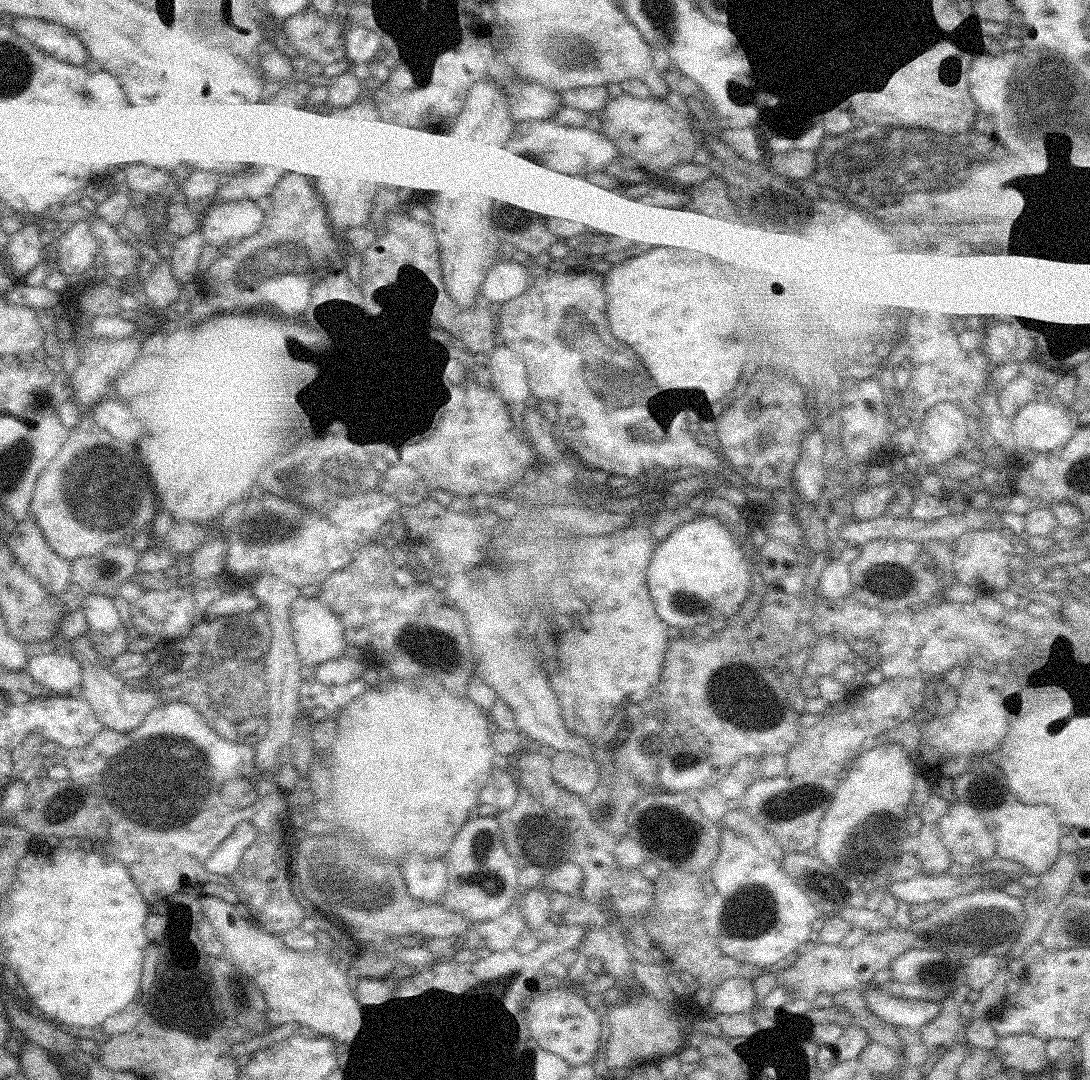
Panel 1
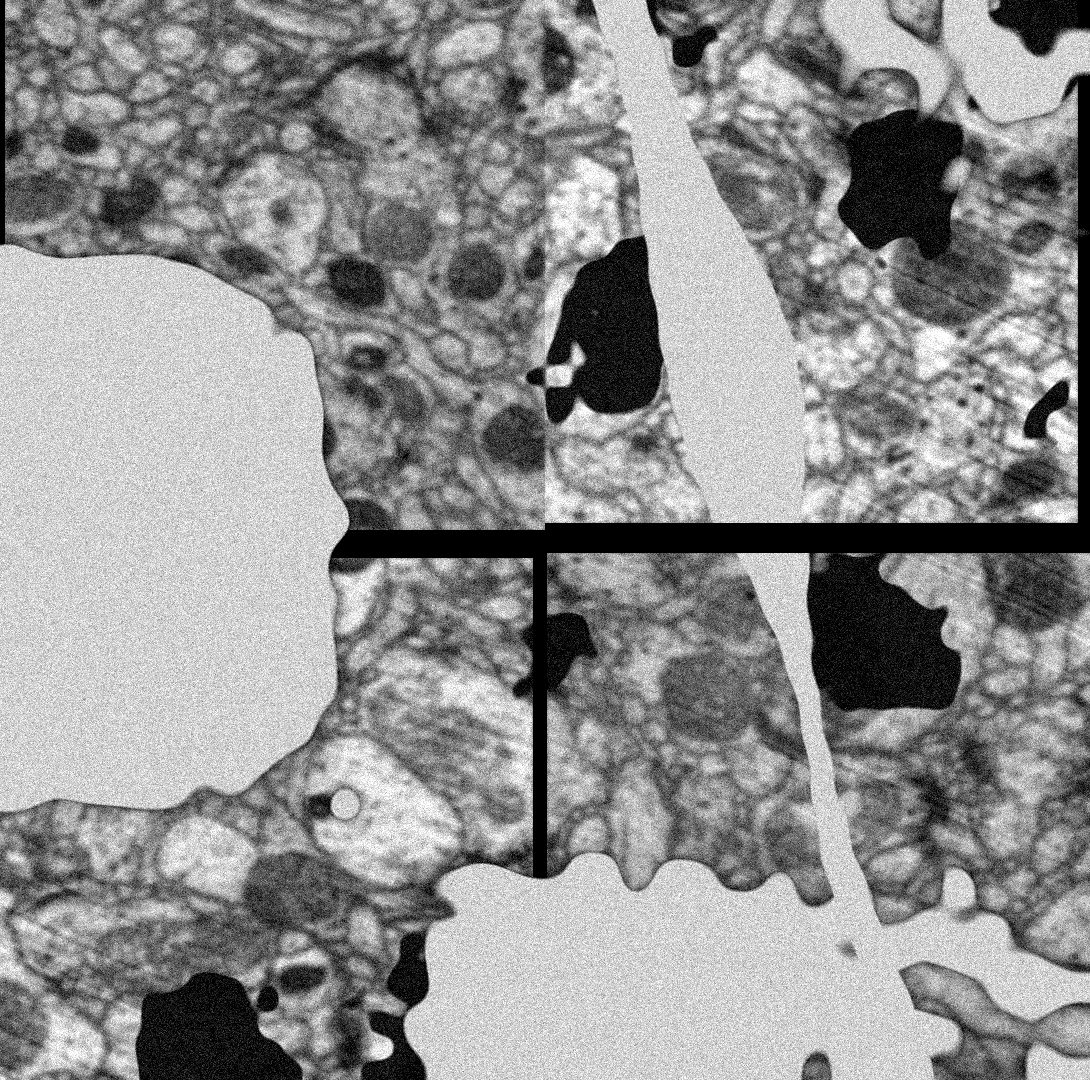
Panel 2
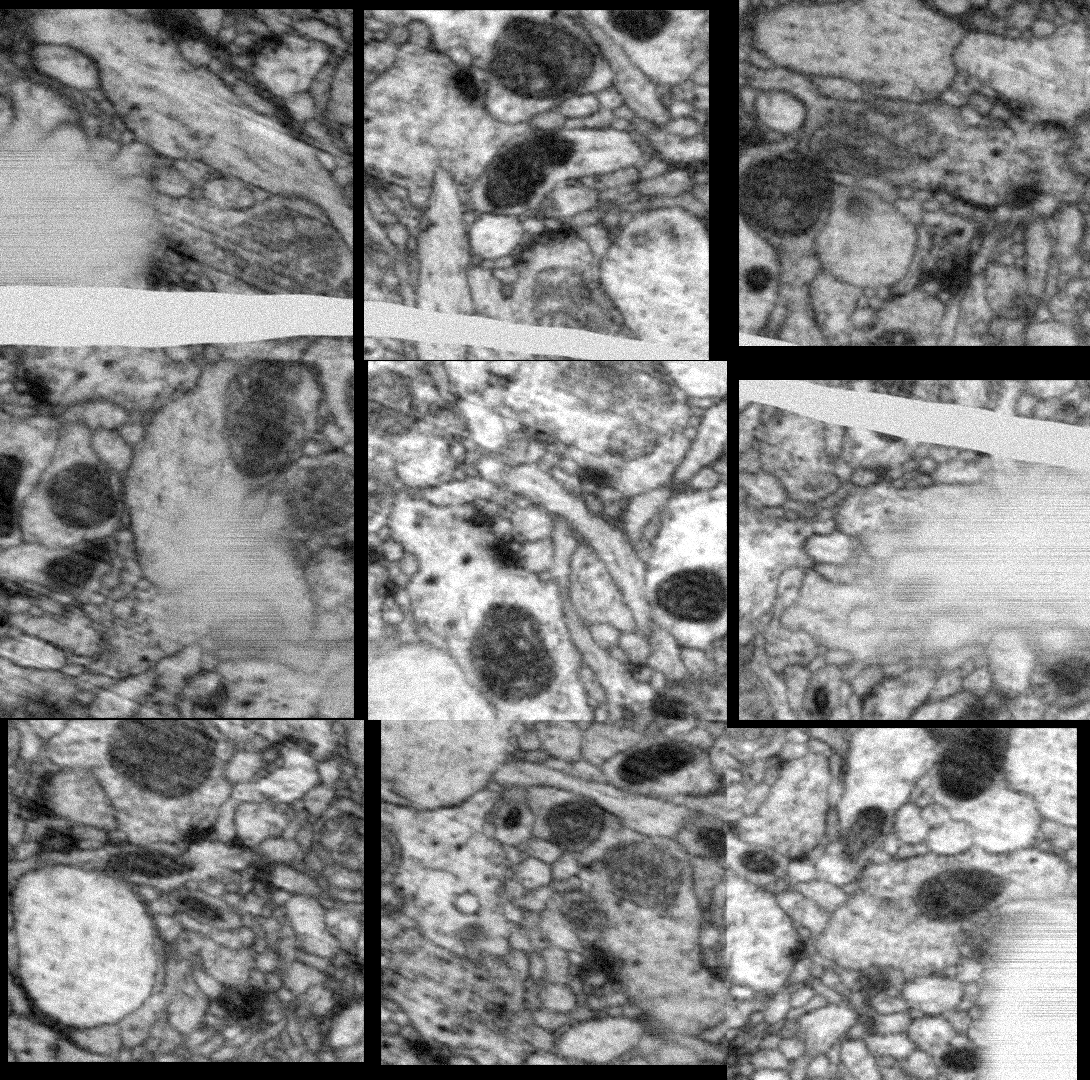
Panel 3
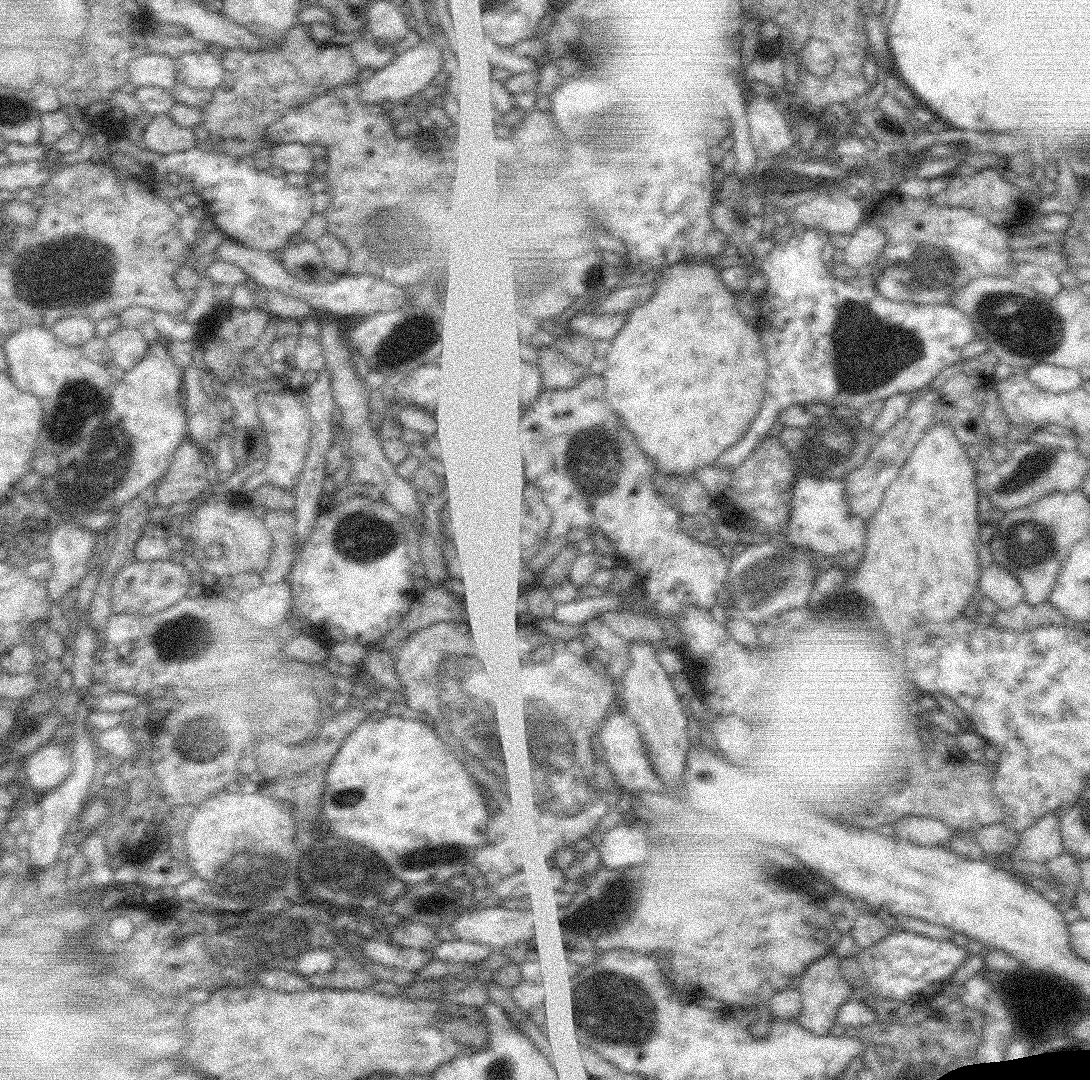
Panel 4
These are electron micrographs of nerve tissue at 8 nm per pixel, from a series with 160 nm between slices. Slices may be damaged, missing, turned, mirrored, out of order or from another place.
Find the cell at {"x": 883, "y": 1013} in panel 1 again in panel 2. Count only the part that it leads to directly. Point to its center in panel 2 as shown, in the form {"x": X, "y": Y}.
{"x": 104, "y": 108}

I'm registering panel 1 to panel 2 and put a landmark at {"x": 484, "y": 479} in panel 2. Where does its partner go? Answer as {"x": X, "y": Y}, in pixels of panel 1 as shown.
{"x": 553, "y": 632}

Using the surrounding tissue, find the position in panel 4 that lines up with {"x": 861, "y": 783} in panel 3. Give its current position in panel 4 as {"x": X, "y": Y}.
{"x": 174, "y": 379}

